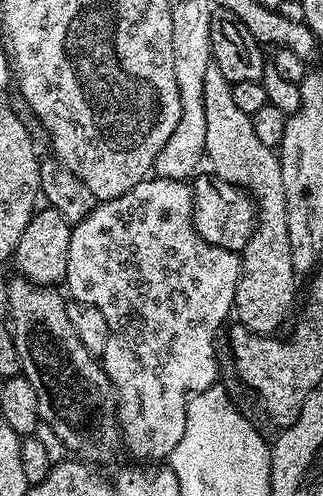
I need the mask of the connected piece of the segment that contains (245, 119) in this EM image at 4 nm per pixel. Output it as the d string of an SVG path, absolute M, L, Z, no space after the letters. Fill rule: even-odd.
M216 65L206 68L206 78L202 80L202 108L206 112L206 144L204 152L211 173L222 180L234 184L239 190L244 190L256 204L256 227L240 254L240 279L234 292L234 314L239 325L245 326L253 334L271 335L288 318L292 310L292 301L296 298L296 282L298 276L294 272L294 264L290 264L290 232L286 232L286 192L282 188L282 168L277 151L273 147L262 144L254 133L252 115L242 112L234 105L232 83L222 76Z

